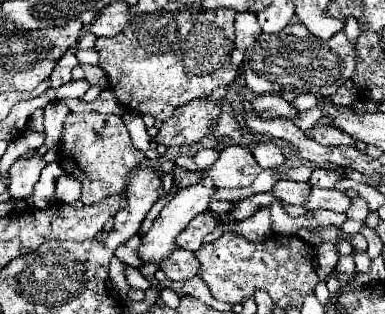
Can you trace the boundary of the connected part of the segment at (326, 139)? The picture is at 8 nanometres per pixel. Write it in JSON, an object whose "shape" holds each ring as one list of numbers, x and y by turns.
{"shape":[[315,126,311,132,313,140,323,146,355,146,355,140,335,126]]}

